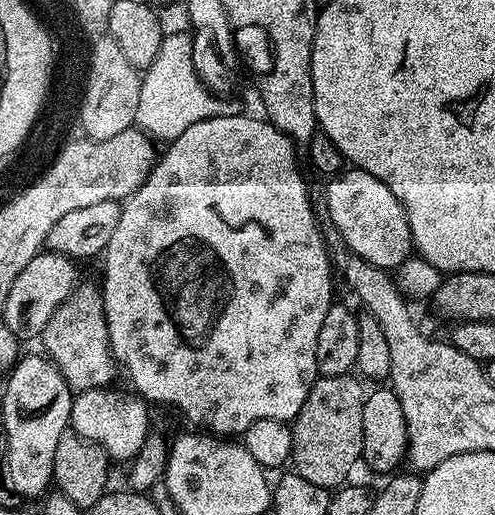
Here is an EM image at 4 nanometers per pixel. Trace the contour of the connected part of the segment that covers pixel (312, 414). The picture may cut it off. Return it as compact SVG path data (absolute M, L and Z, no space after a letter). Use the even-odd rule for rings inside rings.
M352 373L343 376L318 377L313 383L303 408L292 419L293 456L292 469L303 480L319 484L319 488L333 492L350 481L349 473L362 461L363 404L366 387L360 377Z

